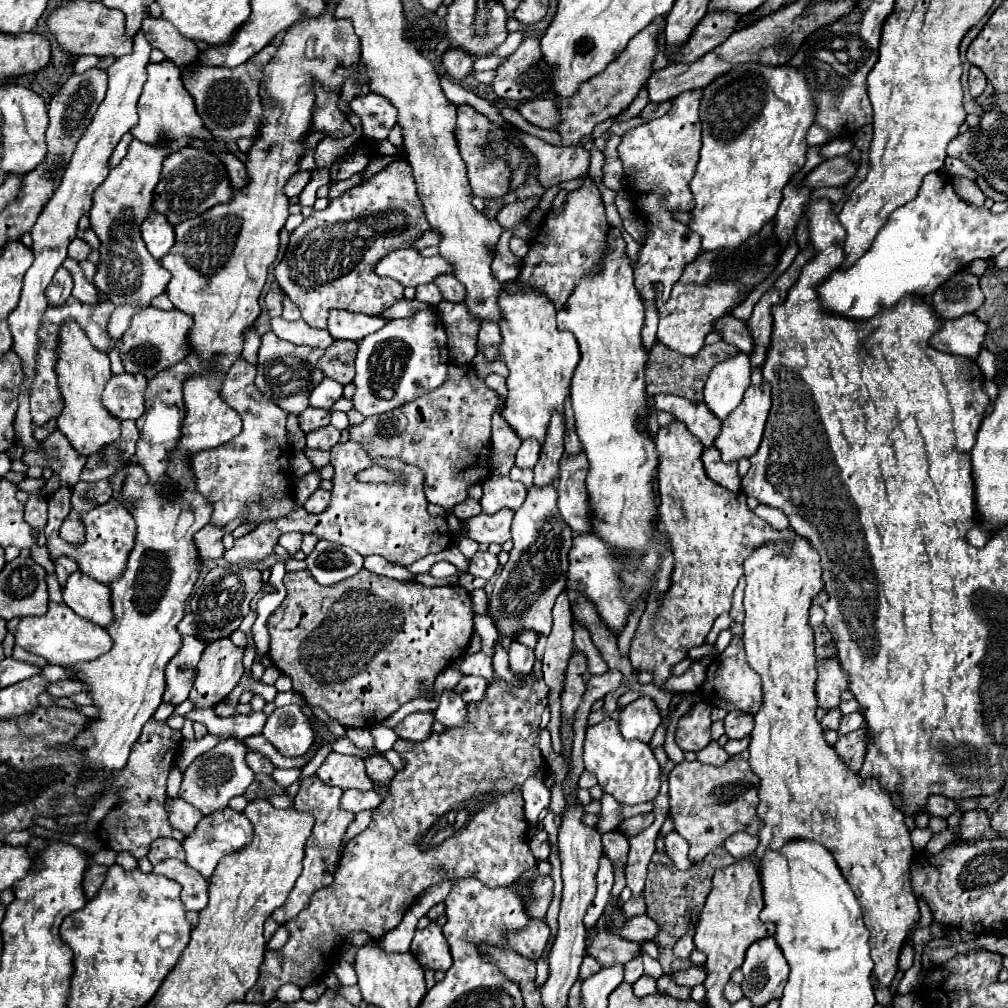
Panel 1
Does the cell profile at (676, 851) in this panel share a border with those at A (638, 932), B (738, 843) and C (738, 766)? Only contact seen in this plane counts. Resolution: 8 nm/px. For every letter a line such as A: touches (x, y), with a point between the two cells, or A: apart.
A: apart
B: apart
C: touches (687, 844)

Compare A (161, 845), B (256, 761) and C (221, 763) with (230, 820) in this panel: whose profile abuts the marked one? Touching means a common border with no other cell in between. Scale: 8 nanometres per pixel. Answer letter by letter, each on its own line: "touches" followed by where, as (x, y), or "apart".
A: touches (184, 851)
B: apart
C: touches (216, 811)

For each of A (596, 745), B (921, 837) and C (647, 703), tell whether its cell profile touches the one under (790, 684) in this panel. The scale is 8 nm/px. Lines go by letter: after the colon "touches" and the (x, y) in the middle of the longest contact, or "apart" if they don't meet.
A: apart
B: touches (911, 842)
C: apart

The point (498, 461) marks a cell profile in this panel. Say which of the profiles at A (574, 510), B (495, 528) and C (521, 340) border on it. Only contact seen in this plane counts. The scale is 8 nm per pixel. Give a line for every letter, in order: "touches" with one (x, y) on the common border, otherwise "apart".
A: apart
B: apart
C: touches (509, 425)

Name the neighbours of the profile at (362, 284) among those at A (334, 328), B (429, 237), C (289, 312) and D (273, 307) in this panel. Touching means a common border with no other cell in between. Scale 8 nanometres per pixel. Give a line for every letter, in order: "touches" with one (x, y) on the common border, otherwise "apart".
A: touches (349, 311)
B: touches (419, 236)
C: touches (294, 303)
D: touches (279, 287)

